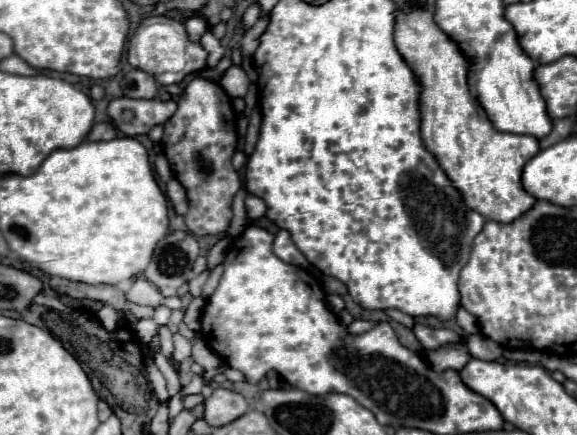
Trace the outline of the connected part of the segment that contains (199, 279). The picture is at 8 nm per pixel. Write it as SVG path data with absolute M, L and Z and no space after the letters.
M204 269L200 275L196 275L196 277L190 281L190 293L192 293L192 297L198 297L198 295L202 293L202 287L204 287L208 275L210 275L210 269Z

